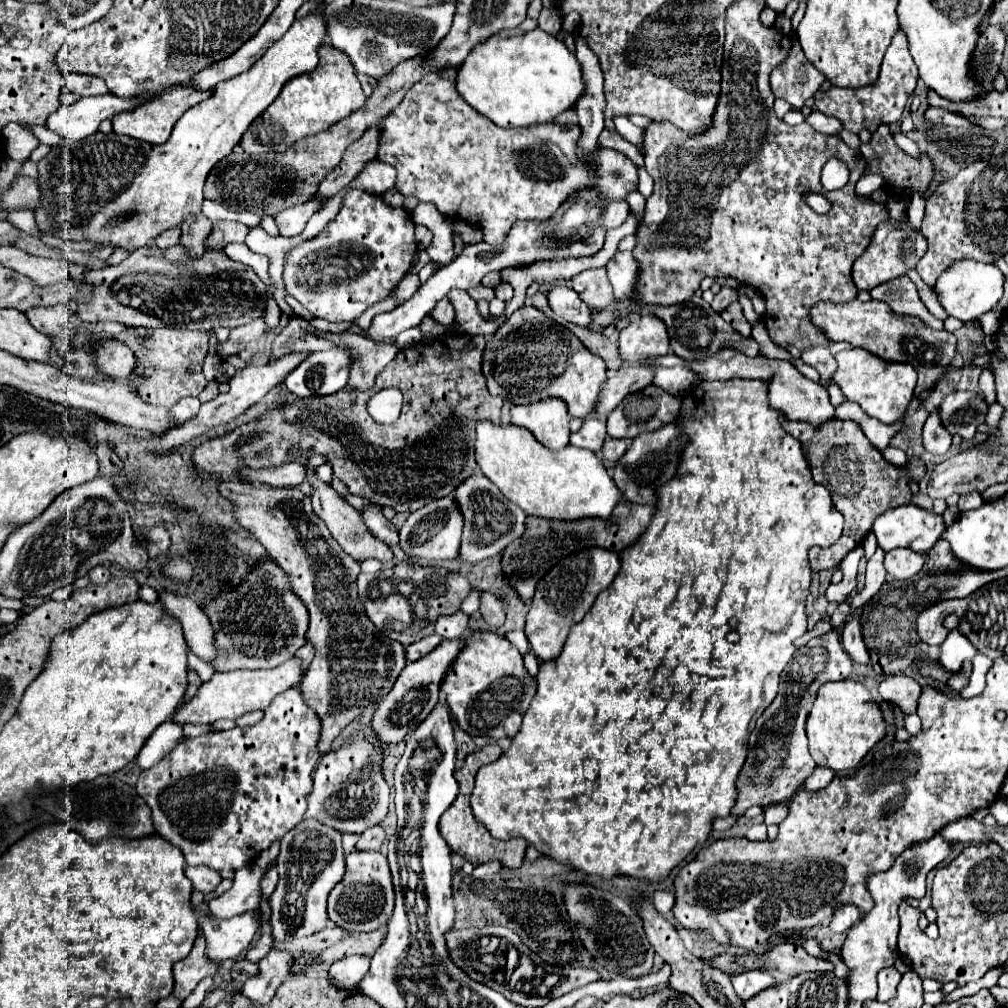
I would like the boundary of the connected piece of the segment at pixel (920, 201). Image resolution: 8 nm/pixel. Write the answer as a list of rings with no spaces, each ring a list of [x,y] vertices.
[[[914,191],[908,199],[908,225],[912,229],[920,229],[920,223],[922,223],[922,217],[924,217],[924,195],[920,191]]]

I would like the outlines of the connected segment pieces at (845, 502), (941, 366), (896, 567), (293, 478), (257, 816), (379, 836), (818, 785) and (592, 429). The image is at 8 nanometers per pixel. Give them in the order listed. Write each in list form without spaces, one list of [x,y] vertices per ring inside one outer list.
[[[782,421],[782,427],[786,433],[792,433],[800,443],[802,451],[810,461],[816,461],[816,475],[814,481],[820,485],[826,485],[830,491],[836,509],[844,515],[844,531],[842,537],[836,541],[836,545],[822,549],[812,547],[810,549],[810,565],[814,571],[830,569],[838,565],[846,553],[862,543],[866,533],[872,529],[872,523],[878,515],[884,513],[884,509],[900,507],[910,501],[910,489],[908,479],[920,481],[924,475],[924,465],[920,461],[910,461],[906,469],[900,469],[896,465],[890,465],[882,453],[866,439],[862,429],[854,421],[828,421],[824,429],[812,429],[808,423],[796,423],[796,421]]]
[[[850,301],[844,305],[820,303],[812,307],[812,321],[818,325],[828,339],[832,341],[846,341],[852,347],[862,347],[872,355],[892,361],[892,363],[910,363],[918,371],[918,387],[916,387],[916,401],[920,399],[922,391],[934,391],[938,381],[946,377],[946,367],[950,367],[956,355],[956,337],[948,331],[934,331],[920,323],[916,317],[896,315],[890,311],[888,303],[884,301]]]
[[[892,549],[886,553],[884,565],[892,577],[910,579],[922,569],[924,557],[912,549]]]
[[[288,463],[276,469],[264,469],[264,471],[256,471],[256,469],[242,469],[244,479],[250,479],[250,483],[258,483],[258,485],[272,485],[272,487],[298,487],[306,481],[306,469],[302,469],[302,465],[298,463]]]
[[[288,689],[288,693],[280,693],[280,697],[276,697],[276,703],[272,703],[268,707],[268,711],[264,713],[264,719],[258,725],[234,727],[230,731],[210,731],[200,737],[182,737],[180,743],[170,753],[166,753],[166,757],[162,761],[158,761],[156,765],[152,765],[150,769],[140,773],[140,777],[136,781],[136,791],[152,809],[152,821],[154,821],[154,829],[158,831],[158,835],[182,851],[186,865],[208,865],[212,869],[240,869],[240,867],[254,863],[254,859],[260,851],[268,849],[274,839],[284,837],[284,833],[288,829],[292,829],[294,825],[300,823],[304,809],[306,809],[306,795],[312,789],[310,775],[320,757],[320,753],[316,749],[318,733],[320,733],[320,719],[316,719],[316,713],[312,713],[312,709],[308,709],[304,705],[304,699],[298,689]]]
[[[376,825],[376,827],[370,827],[370,829],[366,829],[366,831],[362,833],[362,837],[360,837],[360,841],[356,843],[356,847],[358,847],[358,849],[366,849],[366,851],[380,851],[384,839],[386,839],[384,829],[382,829],[380,825]]]
[[[816,767],[816,771],[812,773],[812,777],[808,777],[806,781],[806,789],[808,791],[816,791],[816,789],[822,789],[824,785],[828,785],[834,777],[834,771],[832,769],[826,769],[826,767]]]
[[[586,417],[584,425],[570,435],[570,443],[582,449],[590,449],[590,451],[600,451],[602,443],[606,439],[606,423],[598,421],[596,417]]]

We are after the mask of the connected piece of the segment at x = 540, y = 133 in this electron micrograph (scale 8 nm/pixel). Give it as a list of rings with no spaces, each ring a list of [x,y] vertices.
[[[456,69],[428,73],[408,89],[404,101],[384,121],[376,159],[398,171],[396,189],[404,197],[416,197],[420,203],[434,203],[444,217],[474,223],[482,229],[486,243],[496,243],[518,219],[550,219],[564,197],[570,197],[582,187],[600,187],[606,199],[624,199],[628,191],[636,189],[636,165],[614,149],[600,149],[596,153],[596,165],[590,167],[576,161],[578,125],[544,123],[524,129],[502,129],[472,109],[456,93],[454,77]]]

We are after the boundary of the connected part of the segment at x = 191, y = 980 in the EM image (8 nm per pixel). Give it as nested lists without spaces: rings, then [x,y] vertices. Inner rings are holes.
[[[200,933],[196,937],[194,947],[188,953],[188,957],[184,957],[180,963],[174,965],[174,991],[172,991],[172,995],[188,997],[200,979],[204,979],[206,975],[214,975],[218,971],[218,963],[208,959],[204,949],[206,949],[206,939]]]

